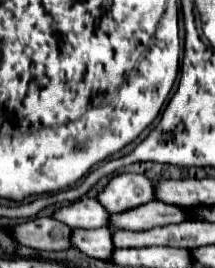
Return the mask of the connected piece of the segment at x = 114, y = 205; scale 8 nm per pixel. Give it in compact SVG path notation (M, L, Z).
M117 174L97 200L103 202L111 214L121 214L123 210L133 210L135 206L157 200L155 182L141 174Z

